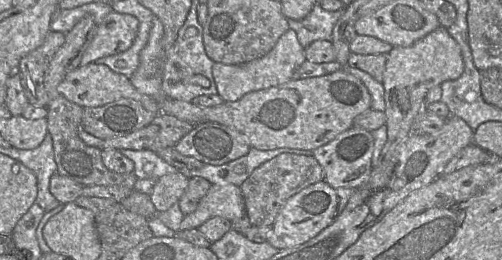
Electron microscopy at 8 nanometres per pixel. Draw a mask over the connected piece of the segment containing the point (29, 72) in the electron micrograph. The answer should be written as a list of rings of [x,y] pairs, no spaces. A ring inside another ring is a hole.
[[[51,30],[41,46],[20,60],[17,71],[20,73],[29,103],[34,106],[47,108],[49,98],[44,86],[44,76],[65,40],[65,33]]]

